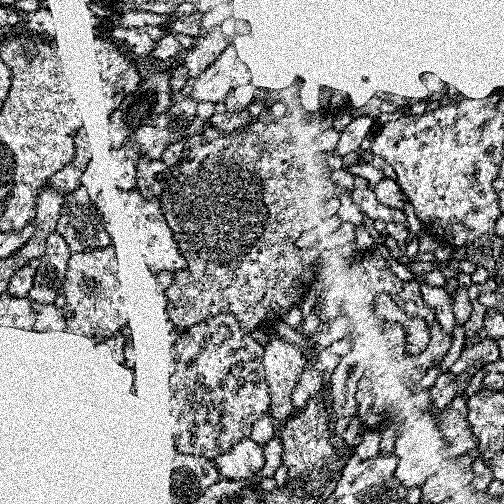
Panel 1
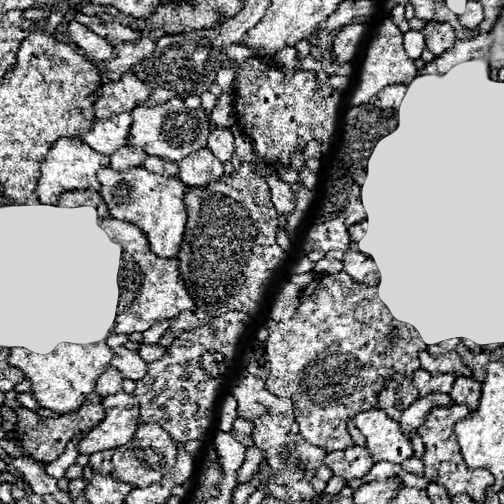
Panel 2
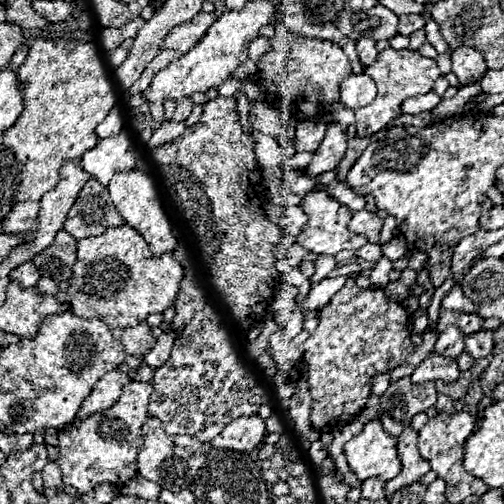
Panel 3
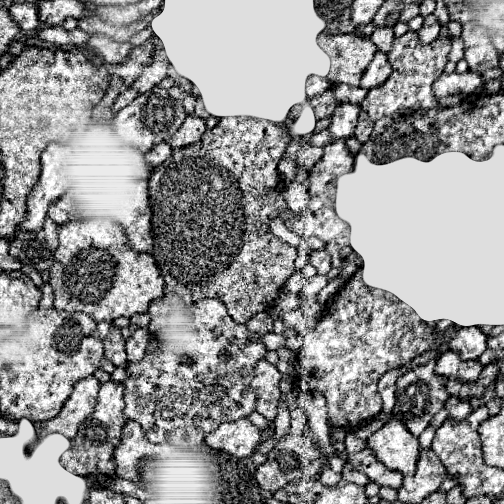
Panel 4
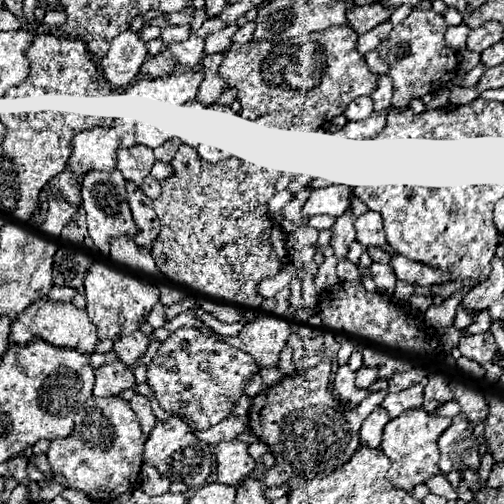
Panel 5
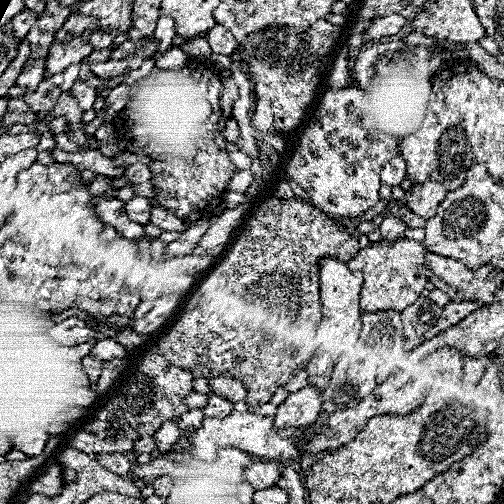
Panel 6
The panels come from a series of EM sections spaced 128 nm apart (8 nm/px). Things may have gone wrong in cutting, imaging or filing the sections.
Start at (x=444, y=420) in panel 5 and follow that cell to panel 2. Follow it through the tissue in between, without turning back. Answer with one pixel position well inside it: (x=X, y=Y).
(x=386, y=442)

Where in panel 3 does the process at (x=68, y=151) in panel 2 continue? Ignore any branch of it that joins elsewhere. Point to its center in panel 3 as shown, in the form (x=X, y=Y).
(x=56, y=205)

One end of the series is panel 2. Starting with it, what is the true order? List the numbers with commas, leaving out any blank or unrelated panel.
2, 4, 3, 1, 6, 5

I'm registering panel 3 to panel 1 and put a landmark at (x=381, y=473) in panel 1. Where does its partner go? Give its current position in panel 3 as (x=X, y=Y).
(x=337, y=468)

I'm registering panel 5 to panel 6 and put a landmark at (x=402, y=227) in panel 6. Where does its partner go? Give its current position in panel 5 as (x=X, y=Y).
(x=118, y=349)

